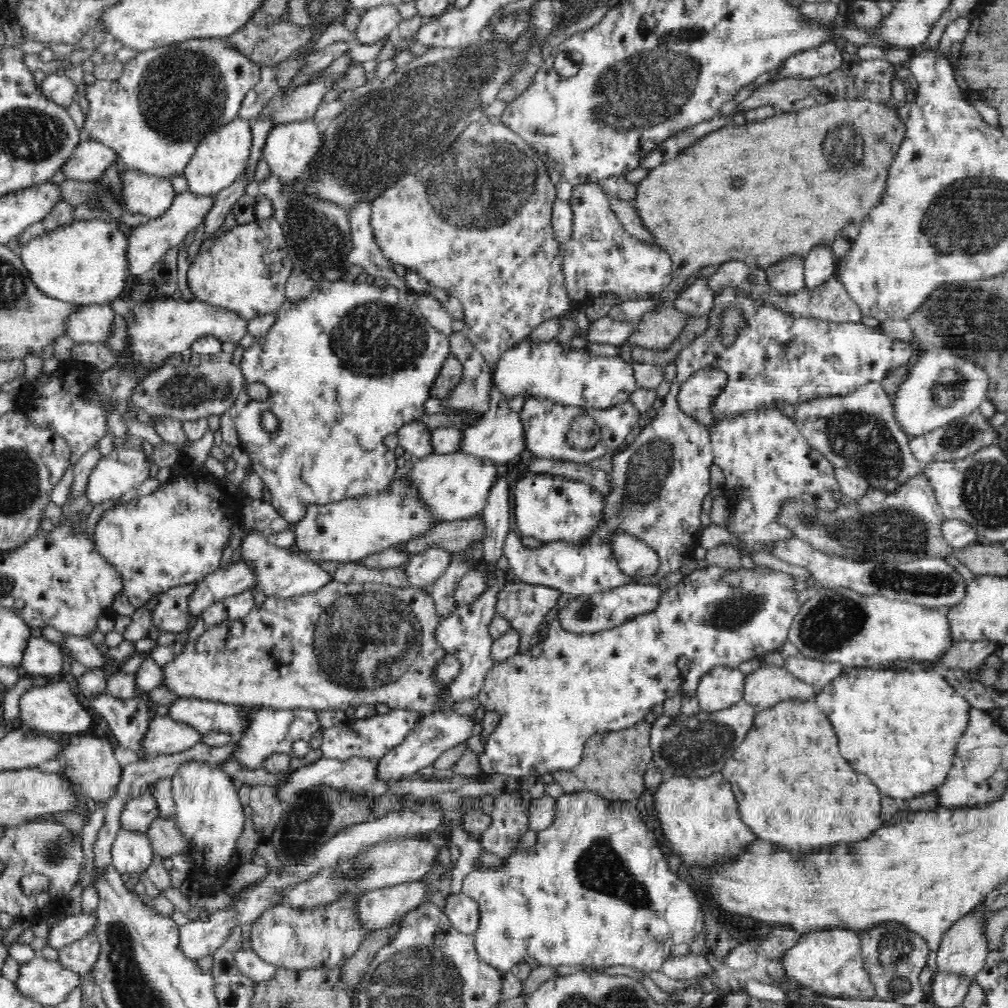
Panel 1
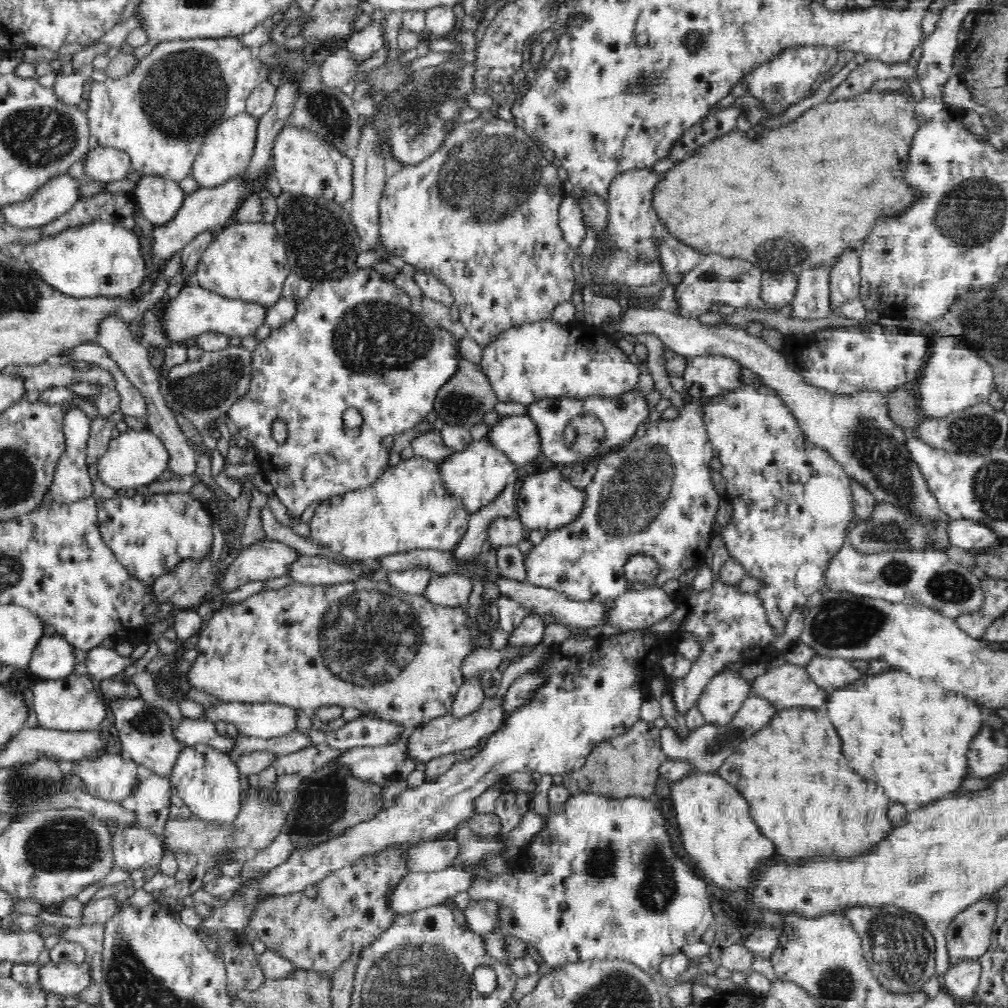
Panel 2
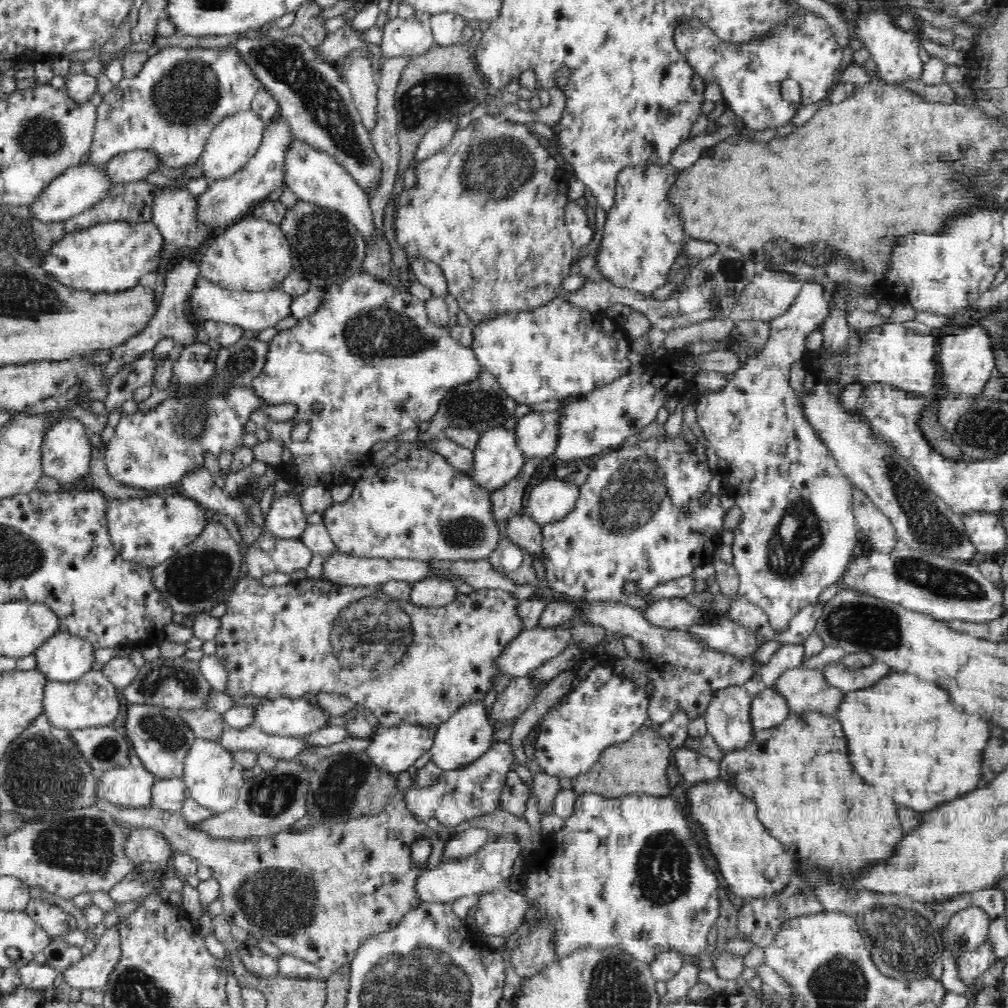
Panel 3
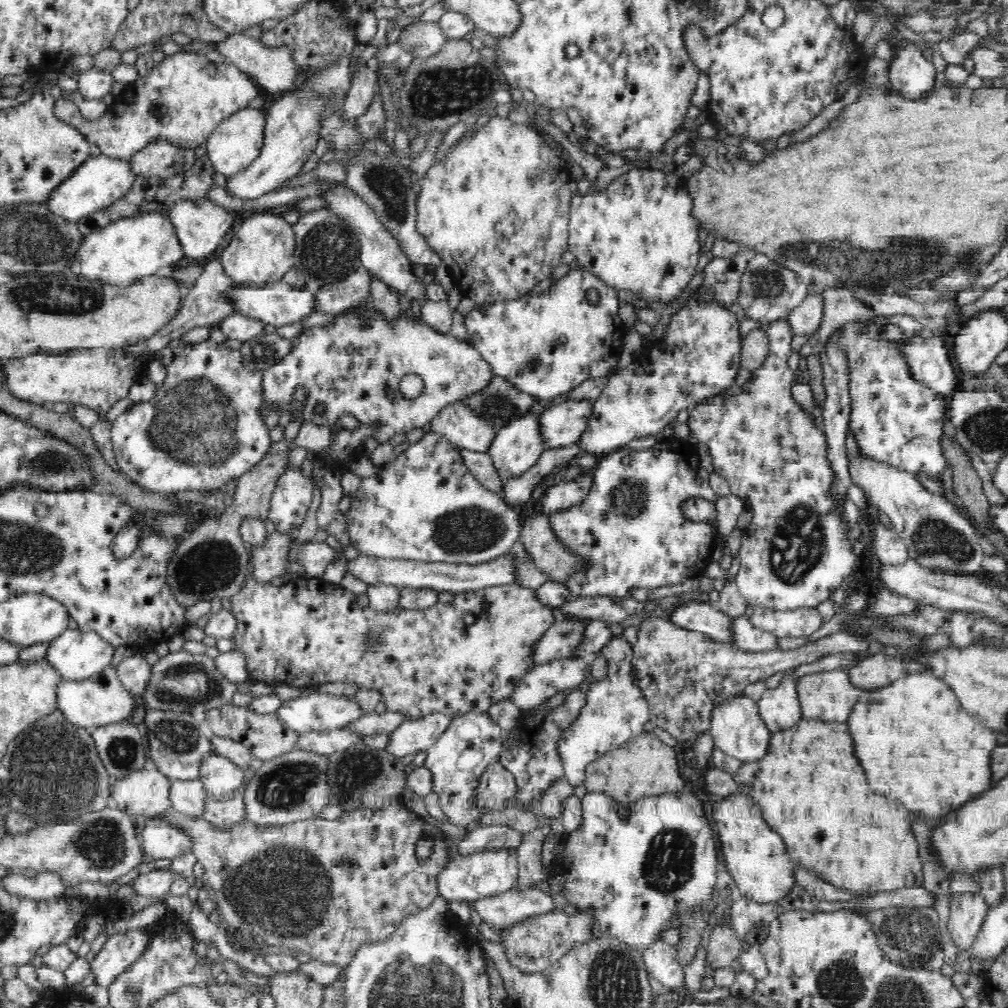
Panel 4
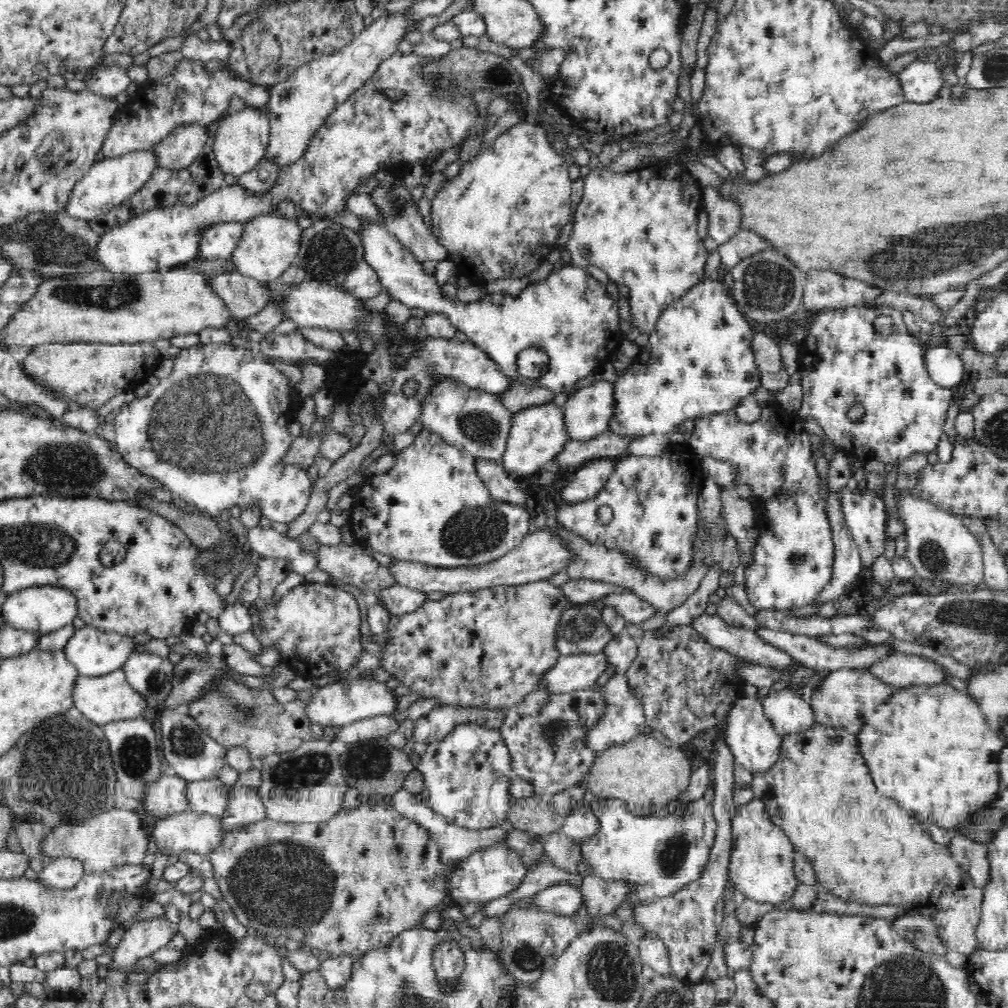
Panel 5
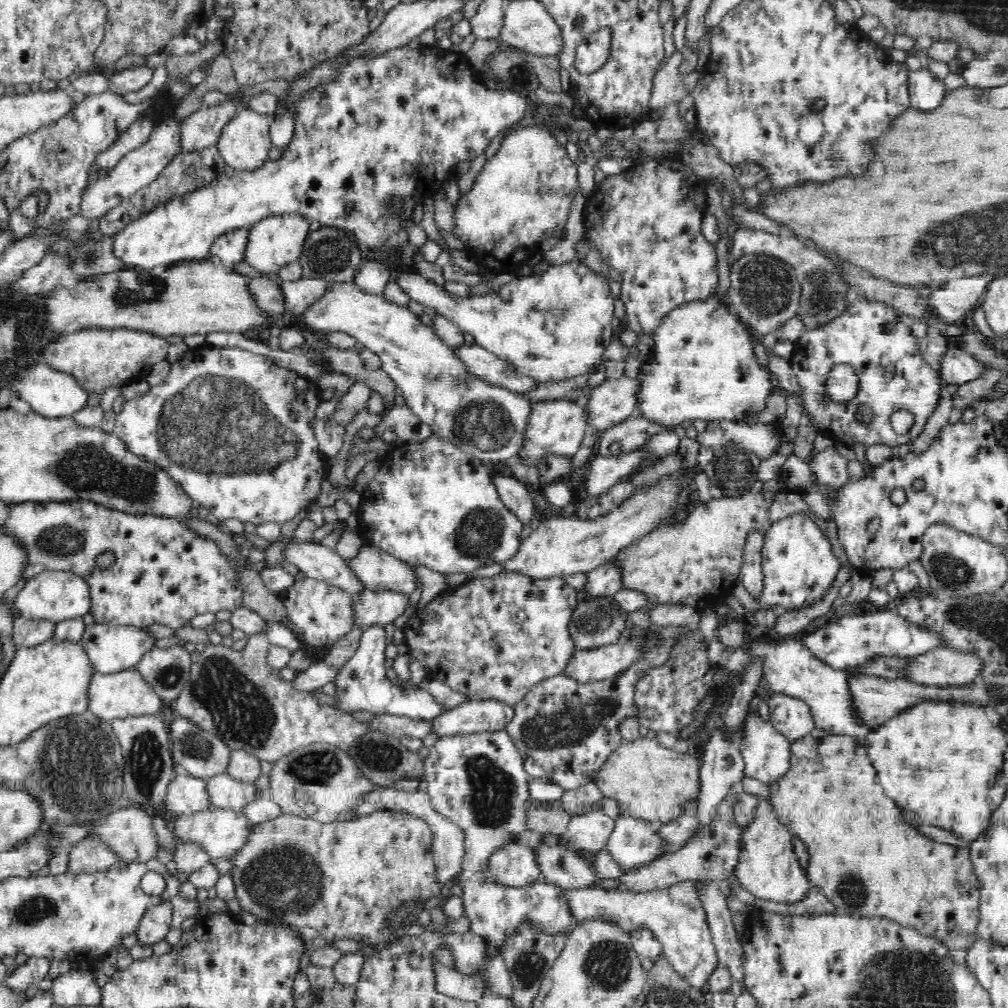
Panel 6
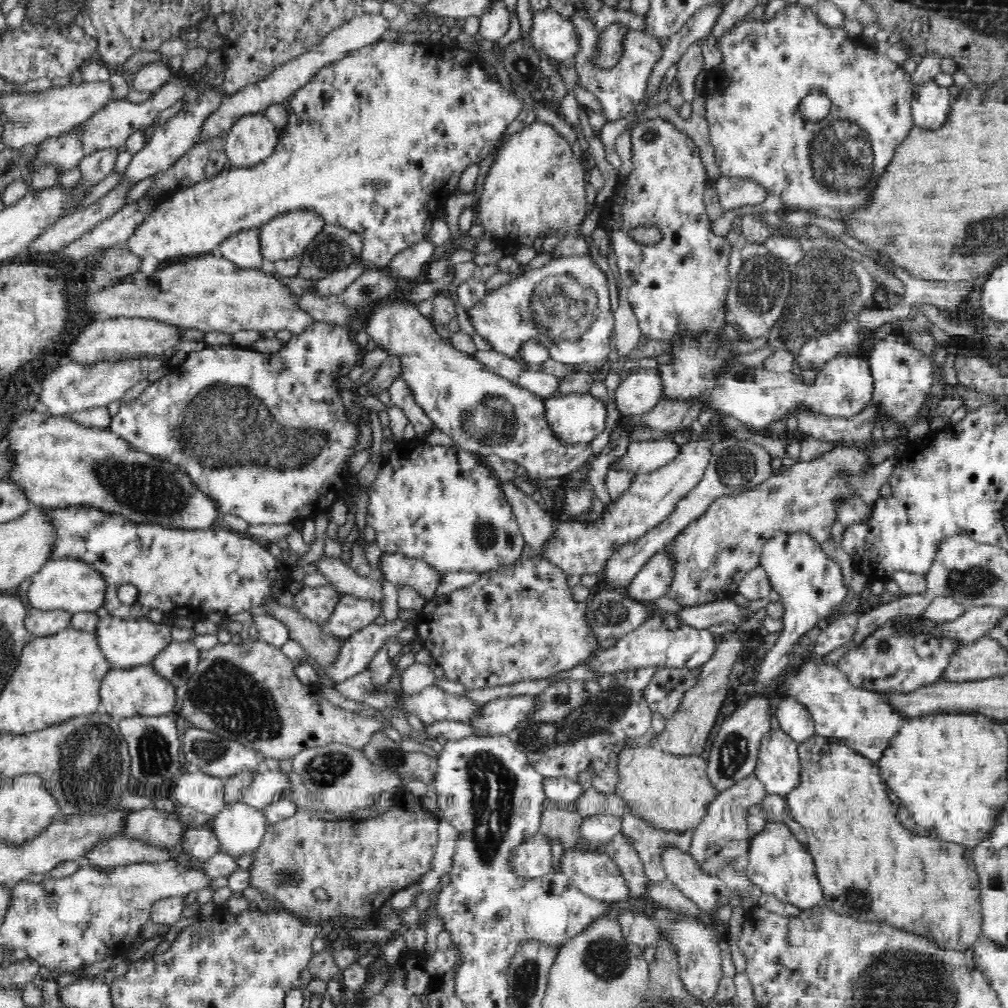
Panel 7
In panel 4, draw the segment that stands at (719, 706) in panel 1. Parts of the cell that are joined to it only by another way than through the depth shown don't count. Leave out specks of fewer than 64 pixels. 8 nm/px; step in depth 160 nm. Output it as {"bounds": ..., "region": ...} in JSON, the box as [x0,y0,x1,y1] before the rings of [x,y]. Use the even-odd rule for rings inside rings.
{"bounds":[709,696,771,763],"region":[[[744,696],[727,700],[713,712],[709,734],[715,748],[731,758],[746,763],[760,763],[767,755],[771,744],[771,731],[759,714],[757,701]]]}

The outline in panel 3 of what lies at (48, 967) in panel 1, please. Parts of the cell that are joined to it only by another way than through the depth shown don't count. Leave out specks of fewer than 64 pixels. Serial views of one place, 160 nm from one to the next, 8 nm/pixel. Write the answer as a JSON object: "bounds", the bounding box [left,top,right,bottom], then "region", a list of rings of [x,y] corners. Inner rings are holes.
{"bounds":[62,925,122,990],"region":[[[116,925],[96,939],[95,949],[62,973],[64,982],[78,990],[104,990],[122,958],[122,939]]]}

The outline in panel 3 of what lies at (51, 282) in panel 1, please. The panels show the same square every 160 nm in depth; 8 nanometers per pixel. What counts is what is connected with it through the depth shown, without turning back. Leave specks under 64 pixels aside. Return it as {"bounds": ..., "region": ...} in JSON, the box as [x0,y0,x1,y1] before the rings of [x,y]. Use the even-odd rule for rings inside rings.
{"bounds":[42,220,167,293],"region":[[[152,220],[138,221],[136,224],[131,224],[130,221],[106,221],[82,231],[68,233],[46,256],[42,268],[68,287],[115,293],[136,286],[144,274],[157,272],[164,260],[164,244],[167,244],[164,236]]]}

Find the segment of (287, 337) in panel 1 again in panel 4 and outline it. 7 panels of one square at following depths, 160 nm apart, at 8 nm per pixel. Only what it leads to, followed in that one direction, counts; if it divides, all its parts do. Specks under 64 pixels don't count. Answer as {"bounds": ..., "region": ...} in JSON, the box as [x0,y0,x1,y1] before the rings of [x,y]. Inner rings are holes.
{"bounds":[262,311,494,471],"region":[[[349,311],[347,313],[340,313],[338,314],[338,318],[336,318],[336,322],[334,322],[334,324],[330,324],[330,326],[311,327],[309,330],[306,330],[302,336],[294,338],[293,342],[294,349],[292,350],[291,354],[288,354],[288,356],[286,356],[283,360],[276,362],[276,364],[273,364],[270,366],[270,368],[266,368],[266,370],[264,370],[264,391],[266,391],[266,394],[264,395],[266,395],[266,404],[262,406],[262,413],[266,415],[272,406],[277,406],[279,410],[287,410],[287,412],[292,414],[294,417],[296,410],[294,410],[294,405],[291,403],[292,400],[294,400],[292,396],[296,390],[296,386],[302,385],[303,388],[306,388],[308,391],[308,394],[306,396],[306,403],[301,408],[301,424],[304,426],[304,428],[309,428],[311,422],[311,424],[315,425],[315,429],[323,429],[323,427],[326,426],[327,430],[332,430],[332,426],[336,424],[338,420],[340,420],[340,416],[344,416],[344,414],[352,414],[352,416],[356,418],[358,426],[356,426],[354,430],[346,430],[346,428],[334,430],[336,431],[336,436],[334,436],[334,444],[332,444],[332,446],[330,446],[326,452],[322,452],[322,455],[320,457],[317,457],[317,459],[323,461],[329,470],[335,471],[337,471],[338,468],[345,468],[346,463],[352,464],[352,462],[356,460],[359,453],[363,453],[364,438],[367,436],[372,436],[379,442],[382,442],[388,441],[391,436],[396,436],[396,434],[407,434],[410,432],[410,430],[414,430],[414,428],[427,429],[431,420],[434,418],[434,415],[438,412],[438,409],[441,409],[450,401],[455,401],[456,399],[464,399],[470,396],[470,394],[482,391],[490,383],[490,380],[494,375],[491,366],[483,359],[483,356],[480,354],[480,352],[478,352],[476,348],[473,348],[473,346],[468,341],[460,341],[459,339],[452,337],[450,334],[441,334],[435,332],[433,328],[430,328],[430,326],[424,323],[420,317],[415,318],[408,312],[406,312],[406,316],[400,316],[396,322],[387,324],[387,322],[381,318],[381,314],[379,314],[378,311],[378,314],[376,314],[372,320],[370,320],[370,326],[368,326],[366,330],[361,330],[361,324],[359,324],[359,320],[357,320],[357,316],[355,316],[353,312],[352,314],[349,314]],[[410,373],[418,374],[418,376],[422,377],[422,380],[424,381],[424,390],[422,391],[422,394],[418,396],[418,398],[414,398],[414,400],[404,400],[400,394],[398,383],[405,374]],[[318,406],[322,406],[324,410],[322,410],[322,412],[318,412],[318,410],[316,410]]]}

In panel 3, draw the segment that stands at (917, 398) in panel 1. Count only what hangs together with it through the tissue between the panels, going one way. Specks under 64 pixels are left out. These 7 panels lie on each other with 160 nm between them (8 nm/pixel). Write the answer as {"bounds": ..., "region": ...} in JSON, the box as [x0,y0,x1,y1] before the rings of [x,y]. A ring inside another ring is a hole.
{"bounds":[938,324,996,395],"region":[[[982,324],[971,325],[958,336],[953,333],[942,337],[938,345],[942,348],[938,358],[938,365],[941,367],[941,375],[938,378],[941,393],[952,391],[967,395],[982,394],[983,386],[996,367],[994,338],[989,328]]]}

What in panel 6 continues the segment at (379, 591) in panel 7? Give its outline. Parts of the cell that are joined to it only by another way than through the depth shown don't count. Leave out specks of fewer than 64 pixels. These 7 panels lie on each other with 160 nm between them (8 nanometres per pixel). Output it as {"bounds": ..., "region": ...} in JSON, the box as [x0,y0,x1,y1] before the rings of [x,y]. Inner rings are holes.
{"bounds":[284,540,366,598],"region":[[[289,540],[284,546],[284,558],[294,564],[306,576],[335,586],[355,598],[366,590],[364,581],[348,561],[336,551],[314,542]]]}

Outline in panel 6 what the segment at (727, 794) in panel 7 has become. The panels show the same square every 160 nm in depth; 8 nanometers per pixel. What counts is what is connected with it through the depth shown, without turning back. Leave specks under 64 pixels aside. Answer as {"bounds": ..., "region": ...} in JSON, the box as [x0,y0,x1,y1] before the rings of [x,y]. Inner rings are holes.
{"bounds":[619,789,744,892],"region":[[[738,789],[725,796],[715,807],[716,814],[708,828],[698,828],[686,844],[676,852],[668,853],[649,863],[638,865],[619,879],[620,890],[648,892],[668,888],[676,883],[694,881],[717,881],[725,884],[726,879],[734,873],[742,850],[744,830],[736,823],[734,806],[738,804]]]}

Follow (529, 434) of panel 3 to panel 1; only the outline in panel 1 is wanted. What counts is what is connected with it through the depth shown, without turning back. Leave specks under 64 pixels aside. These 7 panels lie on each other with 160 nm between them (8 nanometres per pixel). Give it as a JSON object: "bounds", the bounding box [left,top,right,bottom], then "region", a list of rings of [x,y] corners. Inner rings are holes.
{"bounds":[460,388,526,464],"region":[[[492,388],[489,409],[481,414],[476,424],[472,424],[464,431],[464,440],[462,440],[462,450],[460,451],[474,453],[480,457],[490,457],[498,464],[506,464],[506,462],[516,460],[526,450],[524,423],[520,419],[520,413],[511,410],[507,401],[495,388]]]}

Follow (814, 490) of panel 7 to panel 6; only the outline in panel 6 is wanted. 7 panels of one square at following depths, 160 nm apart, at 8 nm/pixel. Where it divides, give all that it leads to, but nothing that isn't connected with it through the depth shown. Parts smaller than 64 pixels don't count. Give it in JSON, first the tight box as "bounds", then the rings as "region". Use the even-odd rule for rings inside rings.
{"bounds":[614,491,773,609],"region":[[[746,491],[736,497],[713,498],[708,502],[701,502],[694,508],[693,512],[690,512],[690,514],[686,516],[686,520],[680,522],[676,521],[676,523],[664,523],[662,526],[656,528],[654,532],[650,532],[650,534],[641,537],[640,540],[636,540],[632,546],[628,546],[628,548],[622,550],[620,554],[614,558],[618,561],[618,565],[622,567],[623,586],[626,588],[638,589],[638,591],[646,593],[646,595],[648,595],[648,600],[654,605],[668,603],[674,605],[688,605],[699,609],[710,608],[716,604],[720,605],[720,601],[728,598],[728,594],[731,594],[732,590],[734,590],[732,586],[736,586],[736,582],[738,582],[742,564],[744,564],[744,546],[746,546],[750,534],[752,534],[752,532],[757,532],[760,536],[764,536],[768,530],[770,530],[770,526],[773,524],[772,520],[770,520],[770,506],[772,506],[772,502],[766,500],[766,496],[760,491],[756,492],[756,494],[751,491]]]}

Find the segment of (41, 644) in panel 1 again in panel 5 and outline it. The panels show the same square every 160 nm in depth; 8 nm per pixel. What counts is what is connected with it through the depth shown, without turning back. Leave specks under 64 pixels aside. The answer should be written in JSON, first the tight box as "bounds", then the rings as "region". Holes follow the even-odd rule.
{"bounds":[64,626,142,677],"region":[[[85,626],[75,630],[74,636],[68,640],[64,651],[66,651],[68,659],[76,665],[80,676],[98,677],[124,668],[126,660],[140,649],[142,648],[134,642],[134,636],[128,635],[128,633]]]}

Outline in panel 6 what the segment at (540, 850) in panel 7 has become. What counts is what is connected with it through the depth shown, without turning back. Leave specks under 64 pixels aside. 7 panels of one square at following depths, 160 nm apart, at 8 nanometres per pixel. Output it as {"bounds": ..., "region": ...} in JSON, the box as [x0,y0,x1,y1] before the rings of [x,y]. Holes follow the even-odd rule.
{"bounds":[488,842,542,887],"region":[[[518,842],[502,846],[490,856],[488,873],[494,875],[498,883],[514,887],[542,878],[534,847]]]}

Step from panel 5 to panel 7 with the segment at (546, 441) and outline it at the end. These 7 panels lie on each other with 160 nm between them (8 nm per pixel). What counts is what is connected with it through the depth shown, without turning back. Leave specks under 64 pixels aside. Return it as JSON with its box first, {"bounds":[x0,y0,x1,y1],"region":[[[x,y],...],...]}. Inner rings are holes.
{"bounds":[544,394,608,445],"region":[[[557,394],[544,403],[548,423],[562,441],[585,445],[606,430],[608,408],[606,402],[594,394]]]}

